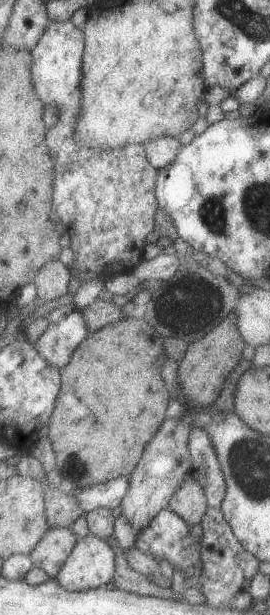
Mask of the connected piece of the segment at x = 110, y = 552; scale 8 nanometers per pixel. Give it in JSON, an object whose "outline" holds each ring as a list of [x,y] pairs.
{"outline":[[[94,534],[81,538],[75,552],[71,555],[66,567],[59,575],[58,581],[66,589],[73,592],[108,587],[118,575],[118,558],[118,551],[111,546],[107,538],[99,538]]]}

